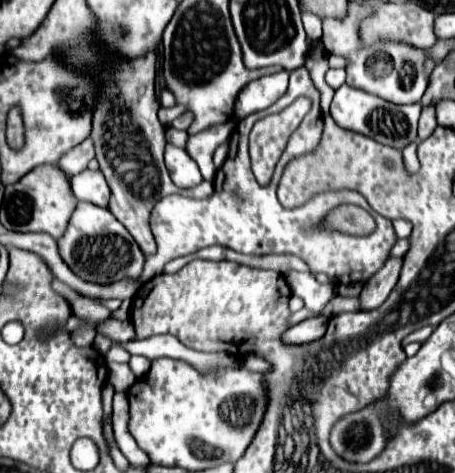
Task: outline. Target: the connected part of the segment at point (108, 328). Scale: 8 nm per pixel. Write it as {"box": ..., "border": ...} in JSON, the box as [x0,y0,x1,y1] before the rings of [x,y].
{"box":[97,320,134,342],"border":[[[104,320],[98,325],[97,333],[108,334],[114,342],[126,342],[126,340],[134,340],[134,326],[132,322],[114,322],[114,320]]]}

